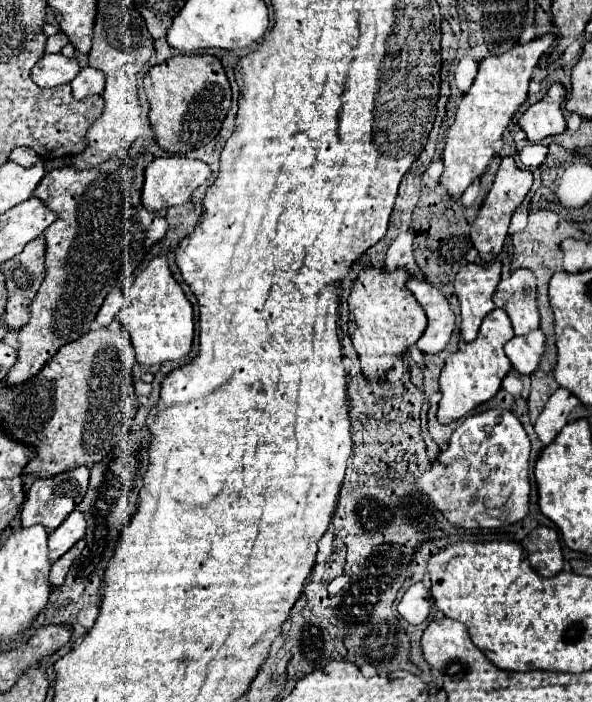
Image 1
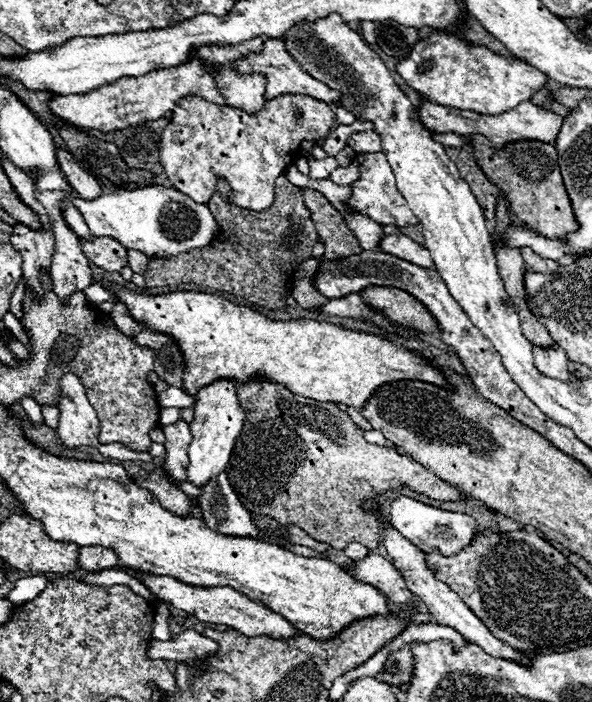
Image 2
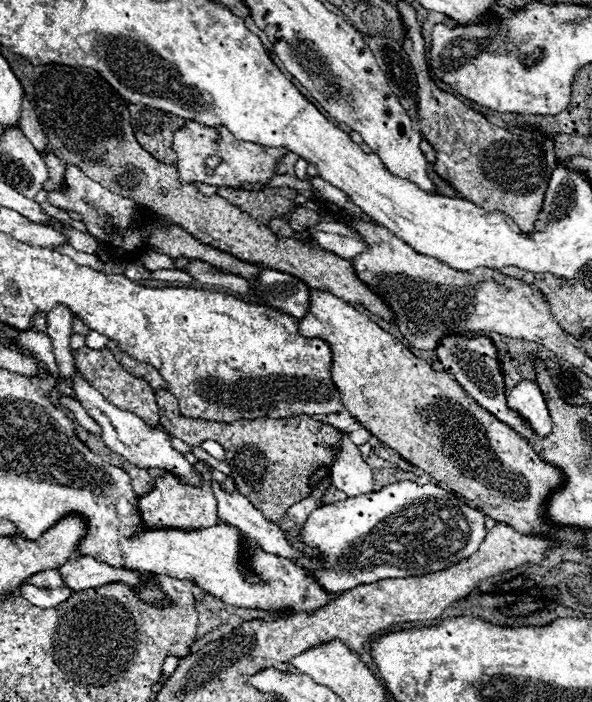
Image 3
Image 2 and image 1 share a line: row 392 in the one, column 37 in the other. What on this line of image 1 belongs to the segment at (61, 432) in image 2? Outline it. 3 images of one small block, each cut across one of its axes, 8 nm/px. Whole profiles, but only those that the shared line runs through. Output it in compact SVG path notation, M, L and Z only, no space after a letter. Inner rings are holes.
M44 54L32 68L32 80L40 88L54 88L72 82L78 72L78 60L70 60L64 54Z

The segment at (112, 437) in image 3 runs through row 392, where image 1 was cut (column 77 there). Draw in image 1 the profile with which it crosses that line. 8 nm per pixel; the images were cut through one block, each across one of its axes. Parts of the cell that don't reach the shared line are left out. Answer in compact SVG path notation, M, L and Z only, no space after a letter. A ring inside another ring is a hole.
M88 66L88 68L80 70L80 74L70 84L72 84L72 96L76 100L84 100L86 96L102 94L102 90L104 90L104 74L100 70L94 70L94 68Z

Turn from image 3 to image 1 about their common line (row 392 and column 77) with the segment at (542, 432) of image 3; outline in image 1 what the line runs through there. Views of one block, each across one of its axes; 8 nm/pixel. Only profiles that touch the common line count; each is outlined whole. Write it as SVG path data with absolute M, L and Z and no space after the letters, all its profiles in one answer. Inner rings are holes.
M74 510L58 530L50 532L48 548L50 548L50 562L56 562L62 554L66 554L86 532L86 520L80 510Z

